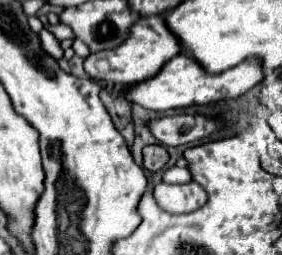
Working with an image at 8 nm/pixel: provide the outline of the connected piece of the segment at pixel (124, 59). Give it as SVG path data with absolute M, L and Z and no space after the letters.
M147 16L133 24L131 36L121 44L121 48L89 54L89 58L85 60L85 70L93 80L101 80L107 84L139 84L147 78L153 78L177 54L181 54L181 42L175 34L171 34L165 18Z

